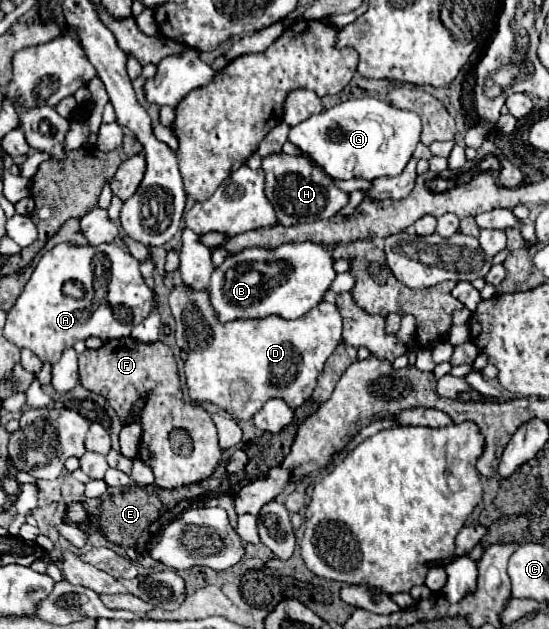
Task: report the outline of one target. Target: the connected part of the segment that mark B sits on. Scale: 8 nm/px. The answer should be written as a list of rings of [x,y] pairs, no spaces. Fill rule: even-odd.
[[[286,243],[276,249],[244,249],[242,253],[228,255],[212,273],[210,305],[220,323],[234,319],[262,319],[270,315],[282,319],[302,317],[322,301],[334,281],[336,271],[332,263],[332,251],[316,243]],[[256,263],[262,263],[264,267],[258,269]]]

